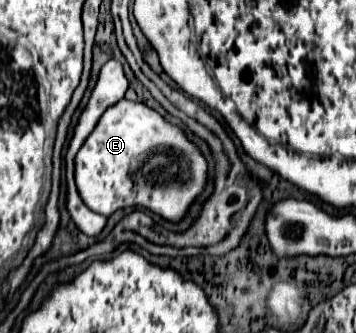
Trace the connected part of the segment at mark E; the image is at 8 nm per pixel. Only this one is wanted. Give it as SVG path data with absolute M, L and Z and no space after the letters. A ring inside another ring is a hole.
M120 100L118 104L110 106L76 156L78 192L82 194L86 206L102 216L112 216L122 208L144 208L176 224L186 216L188 208L204 192L208 178L208 162L202 156L200 148L184 134L180 126L170 124L156 110L148 108L142 102Z

